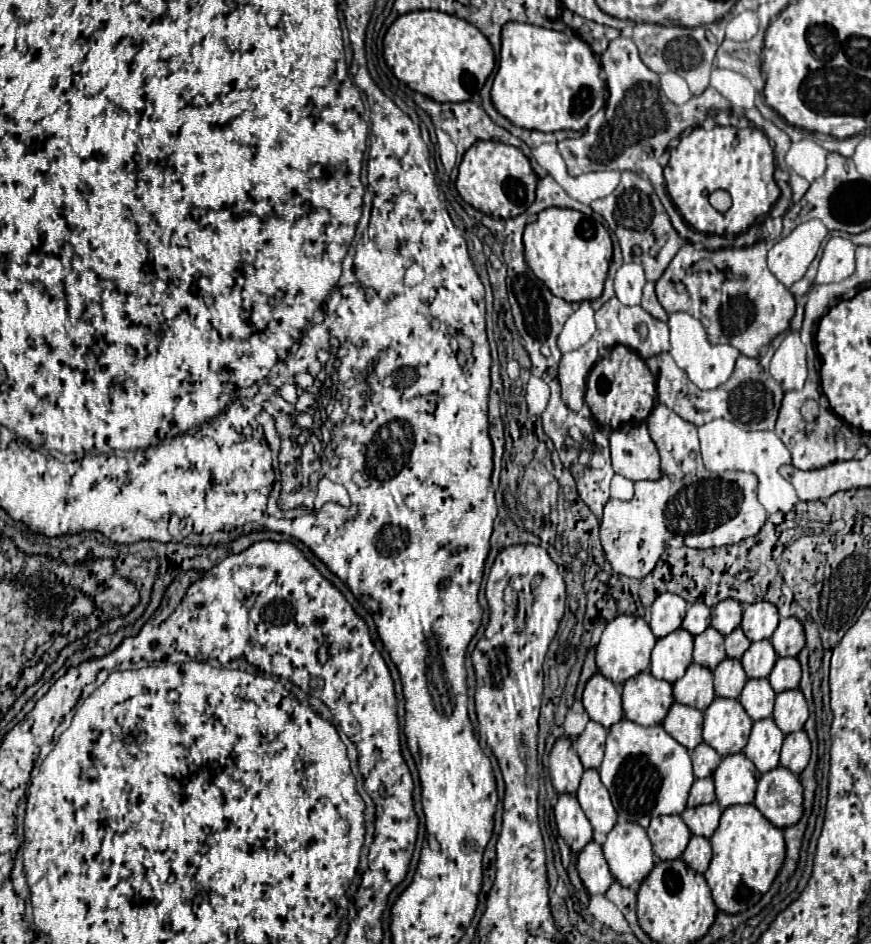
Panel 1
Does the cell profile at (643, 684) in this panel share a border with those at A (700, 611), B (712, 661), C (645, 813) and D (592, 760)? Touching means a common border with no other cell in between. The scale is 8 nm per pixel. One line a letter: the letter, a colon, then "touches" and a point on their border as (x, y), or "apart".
A: apart
B: apart
C: touches (640, 724)
D: apart

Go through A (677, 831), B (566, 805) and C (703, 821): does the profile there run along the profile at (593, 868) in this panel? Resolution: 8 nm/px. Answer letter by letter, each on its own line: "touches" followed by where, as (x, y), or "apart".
A: apart
B: touches (584, 845)
C: apart

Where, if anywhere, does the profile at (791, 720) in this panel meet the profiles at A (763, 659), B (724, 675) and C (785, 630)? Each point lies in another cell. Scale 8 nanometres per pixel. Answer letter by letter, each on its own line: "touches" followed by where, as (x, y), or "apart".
A: apart
B: apart
C: apart

